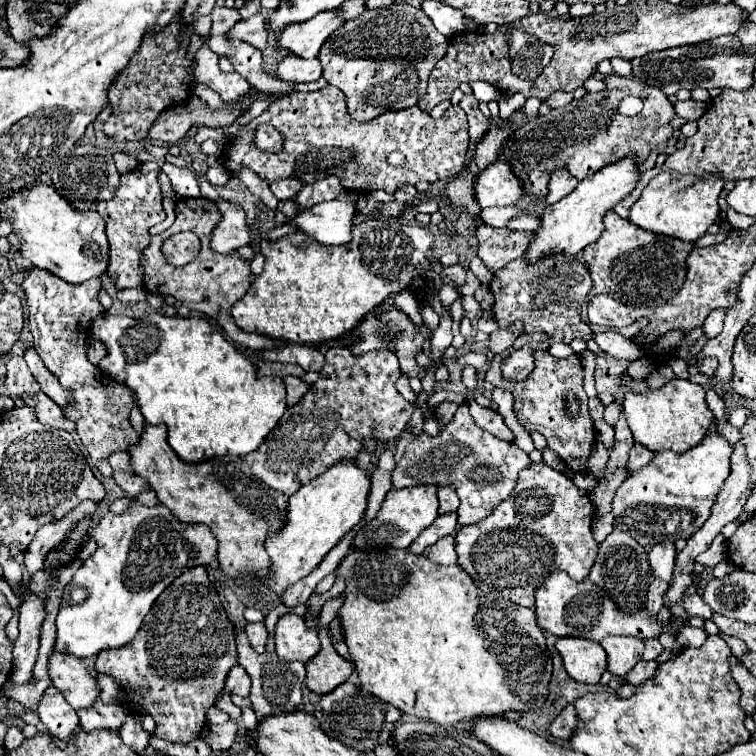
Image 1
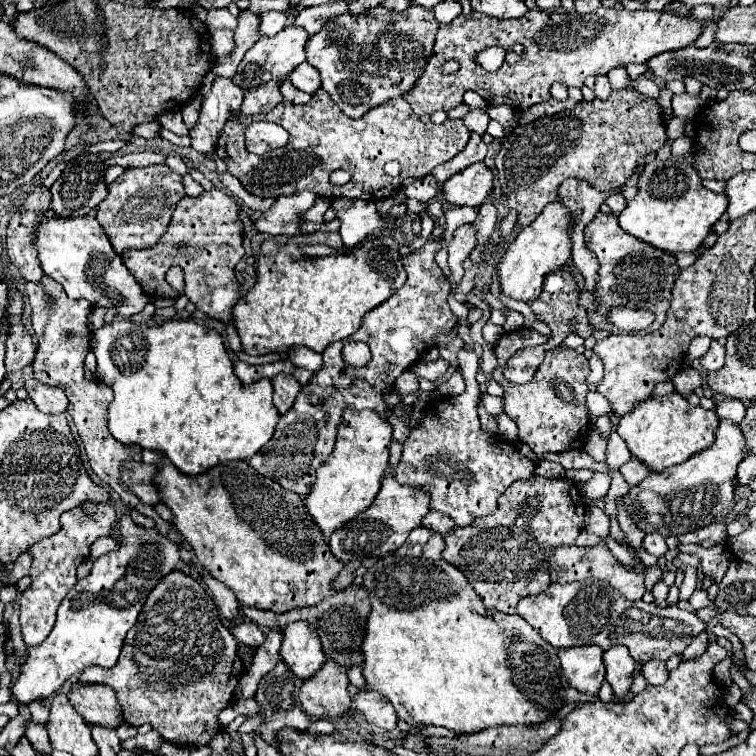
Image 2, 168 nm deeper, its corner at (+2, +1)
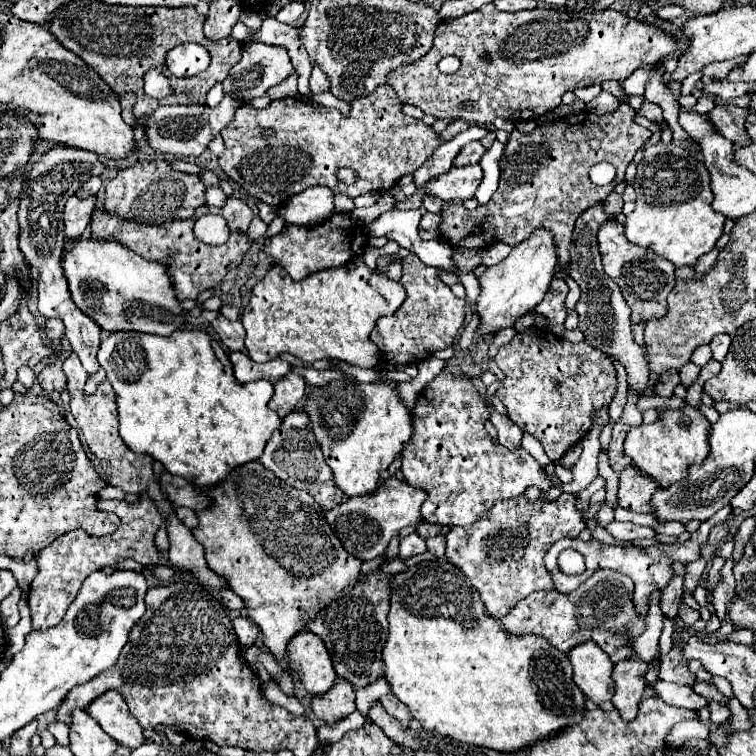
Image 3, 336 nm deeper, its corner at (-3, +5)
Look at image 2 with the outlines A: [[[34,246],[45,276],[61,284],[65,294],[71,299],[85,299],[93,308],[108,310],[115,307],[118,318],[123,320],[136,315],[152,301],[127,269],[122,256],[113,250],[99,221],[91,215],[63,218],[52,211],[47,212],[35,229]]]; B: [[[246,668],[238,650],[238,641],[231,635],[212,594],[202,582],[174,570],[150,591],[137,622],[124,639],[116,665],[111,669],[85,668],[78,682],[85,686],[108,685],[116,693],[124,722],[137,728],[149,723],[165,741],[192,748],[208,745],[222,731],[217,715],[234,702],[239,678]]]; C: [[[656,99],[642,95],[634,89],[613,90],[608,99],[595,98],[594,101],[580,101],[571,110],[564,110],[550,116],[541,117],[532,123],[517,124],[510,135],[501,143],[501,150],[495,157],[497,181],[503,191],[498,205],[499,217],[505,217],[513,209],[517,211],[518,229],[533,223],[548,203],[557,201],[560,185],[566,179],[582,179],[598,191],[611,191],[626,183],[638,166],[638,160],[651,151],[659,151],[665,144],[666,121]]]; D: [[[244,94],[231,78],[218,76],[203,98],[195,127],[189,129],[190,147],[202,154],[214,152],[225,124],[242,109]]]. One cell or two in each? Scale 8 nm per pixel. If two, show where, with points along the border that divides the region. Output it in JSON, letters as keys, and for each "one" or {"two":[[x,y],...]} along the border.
{"A":"one","B":"one","C":"one","D":"one"}

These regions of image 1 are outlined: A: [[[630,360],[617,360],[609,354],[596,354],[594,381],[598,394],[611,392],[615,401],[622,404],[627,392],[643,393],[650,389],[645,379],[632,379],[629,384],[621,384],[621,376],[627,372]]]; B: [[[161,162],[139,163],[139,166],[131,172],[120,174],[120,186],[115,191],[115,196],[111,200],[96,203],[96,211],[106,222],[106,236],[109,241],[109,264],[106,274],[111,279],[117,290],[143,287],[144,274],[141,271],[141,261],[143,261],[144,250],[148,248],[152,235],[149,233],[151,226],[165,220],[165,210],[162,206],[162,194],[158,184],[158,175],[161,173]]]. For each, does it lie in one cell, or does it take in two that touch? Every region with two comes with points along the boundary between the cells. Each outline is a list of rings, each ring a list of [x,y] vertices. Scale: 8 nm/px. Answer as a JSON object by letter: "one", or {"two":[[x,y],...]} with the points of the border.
{"A":"one","B":"one"}

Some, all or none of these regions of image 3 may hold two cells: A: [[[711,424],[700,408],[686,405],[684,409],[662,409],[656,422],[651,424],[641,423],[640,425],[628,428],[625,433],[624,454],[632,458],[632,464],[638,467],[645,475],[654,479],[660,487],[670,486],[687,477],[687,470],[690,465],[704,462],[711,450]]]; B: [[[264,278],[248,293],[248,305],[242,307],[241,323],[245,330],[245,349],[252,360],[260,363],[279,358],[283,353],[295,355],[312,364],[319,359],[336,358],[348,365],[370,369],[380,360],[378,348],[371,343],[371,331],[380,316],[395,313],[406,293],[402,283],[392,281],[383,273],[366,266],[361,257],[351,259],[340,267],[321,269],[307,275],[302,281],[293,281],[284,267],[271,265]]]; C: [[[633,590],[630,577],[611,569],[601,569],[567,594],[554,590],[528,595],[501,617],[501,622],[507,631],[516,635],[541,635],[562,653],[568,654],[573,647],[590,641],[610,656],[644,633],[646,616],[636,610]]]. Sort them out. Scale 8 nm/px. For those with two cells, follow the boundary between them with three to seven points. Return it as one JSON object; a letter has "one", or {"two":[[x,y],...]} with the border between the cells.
{"A":"one","B":"one","C":"one"}

